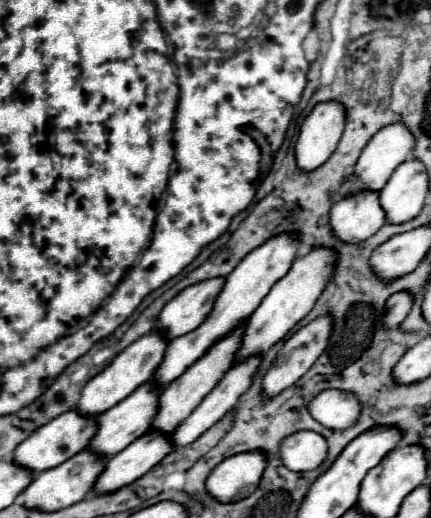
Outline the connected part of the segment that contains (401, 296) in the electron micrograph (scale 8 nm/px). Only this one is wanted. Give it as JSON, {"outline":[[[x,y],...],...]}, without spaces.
{"outline":[[[402,290],[402,292],[396,292],[388,298],[386,302],[386,316],[384,316],[384,324],[388,328],[396,328],[400,326],[400,322],[408,316],[410,308],[412,308],[412,300],[414,296],[408,292],[408,290]]]}

